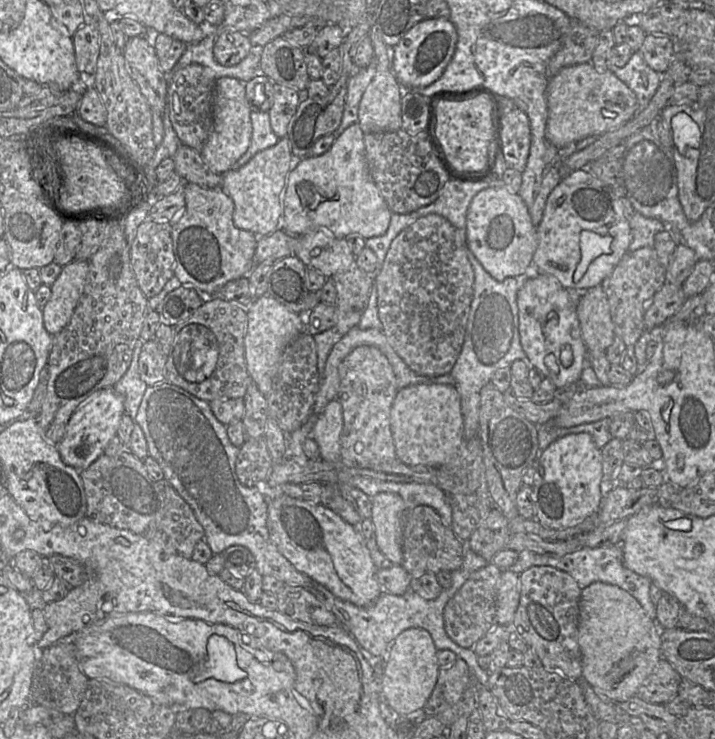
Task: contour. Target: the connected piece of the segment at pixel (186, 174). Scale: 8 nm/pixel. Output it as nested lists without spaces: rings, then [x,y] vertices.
[[[181,145],[173,155],[175,172],[183,181],[203,188],[222,187],[223,175],[214,172],[201,155],[201,151]]]

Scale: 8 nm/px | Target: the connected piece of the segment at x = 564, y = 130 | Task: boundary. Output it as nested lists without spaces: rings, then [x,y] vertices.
[[[590,62],[562,68],[550,78],[546,98],[546,137],[559,149],[588,136],[600,136],[619,128],[635,115],[638,108],[634,92],[613,71],[599,73]]]

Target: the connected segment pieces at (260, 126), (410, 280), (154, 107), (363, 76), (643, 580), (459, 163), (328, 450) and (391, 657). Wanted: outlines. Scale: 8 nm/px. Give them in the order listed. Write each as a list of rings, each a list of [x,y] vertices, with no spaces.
[[[251,111],[252,138],[246,153],[233,168],[238,169],[247,164],[258,152],[276,145],[280,138],[274,133],[270,124],[269,111]]]
[[[438,214],[418,218],[392,241],[375,285],[383,332],[408,367],[428,377],[450,373],[462,349],[474,293],[474,270],[458,230]]]
[[[148,29],[145,36],[127,38],[123,55],[128,72],[146,98],[152,113],[161,113],[162,116],[167,104],[168,83],[154,49],[157,33]]]
[[[374,58],[366,67],[350,76],[347,84],[346,102],[341,124],[335,132],[336,138],[349,126],[358,122],[358,111],[362,96],[375,76],[377,60]]]
[[[620,544],[583,547],[562,557],[552,557],[547,554],[523,550],[518,553],[516,562],[509,569],[517,574],[521,574],[532,566],[551,566],[565,571],[577,581],[581,590],[597,581],[616,585],[631,594],[641,604],[650,618],[656,619],[657,606],[653,604],[650,598],[652,581],[650,578],[637,574],[625,567],[623,550]]]
[[[486,95],[465,100],[444,99],[437,103],[434,132],[448,160],[458,170],[478,170],[486,166],[494,128],[492,101]]]
[[[338,399],[330,401],[317,417],[309,435],[319,447],[320,458],[328,462],[341,460],[343,408]]]
[[[419,627],[400,633],[387,652],[387,661],[381,678],[381,700],[385,701],[399,716],[423,712],[438,678],[437,649],[430,633]]]

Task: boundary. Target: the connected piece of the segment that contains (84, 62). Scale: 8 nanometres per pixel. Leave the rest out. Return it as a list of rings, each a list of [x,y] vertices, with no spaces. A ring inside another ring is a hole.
[[[87,16],[89,22],[82,25],[73,35],[76,65],[79,73],[94,75],[100,48],[100,34],[95,19]]]

